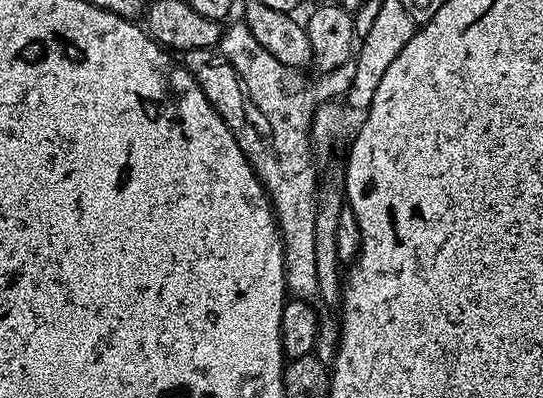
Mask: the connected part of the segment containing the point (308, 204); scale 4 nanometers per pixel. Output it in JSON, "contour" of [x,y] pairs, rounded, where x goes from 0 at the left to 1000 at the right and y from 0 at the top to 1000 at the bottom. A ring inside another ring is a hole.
{"contour":[[[448,58],[436,63],[418,60],[414,65],[407,98],[390,118],[376,118],[374,123],[355,123],[350,133],[341,136],[339,161],[343,176],[361,198],[365,216],[376,229],[376,239],[383,249],[383,259],[390,259],[390,269],[409,296],[413,309],[420,309],[420,319],[427,329],[427,339],[435,349],[435,359],[442,359],[442,379],[449,379],[453,397],[460,402],[460,415],[471,430],[471,440],[483,455],[490,485],[497,492],[497,510],[505,520],[505,548],[512,553],[512,578],[519,593],[519,618],[523,621],[523,681],[527,683],[527,724],[543,749],[549,751],[578,751],[586,746],[586,714],[582,711],[582,530],[586,528],[586,477],[589,472],[589,445],[578,437],[578,405],[571,397],[571,374],[575,377],[573,352],[573,291],[587,256],[586,241],[591,239],[593,224],[586,214],[556,216],[558,188],[547,171],[534,171],[523,158],[516,158],[512,148],[505,148],[501,138],[479,118],[471,108],[470,90],[459,83],[459,73]]]}

